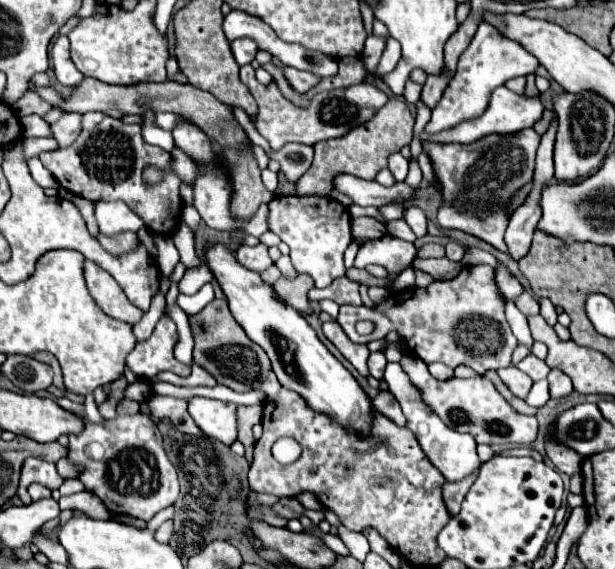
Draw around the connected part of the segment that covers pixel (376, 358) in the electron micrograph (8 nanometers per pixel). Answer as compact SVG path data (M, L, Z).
M375 351L375 353L369 355L369 373L375 379L383 379L385 365L387 365L387 359L385 359L385 353L383 351Z

